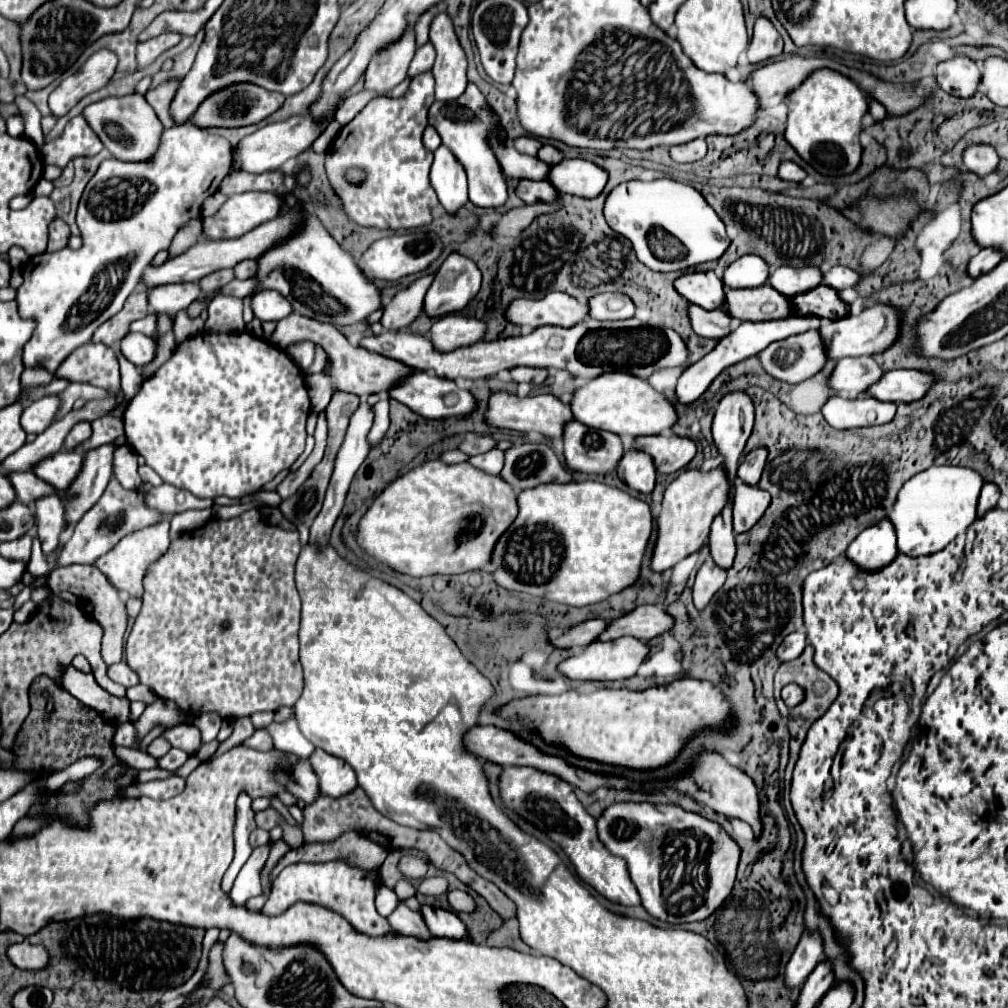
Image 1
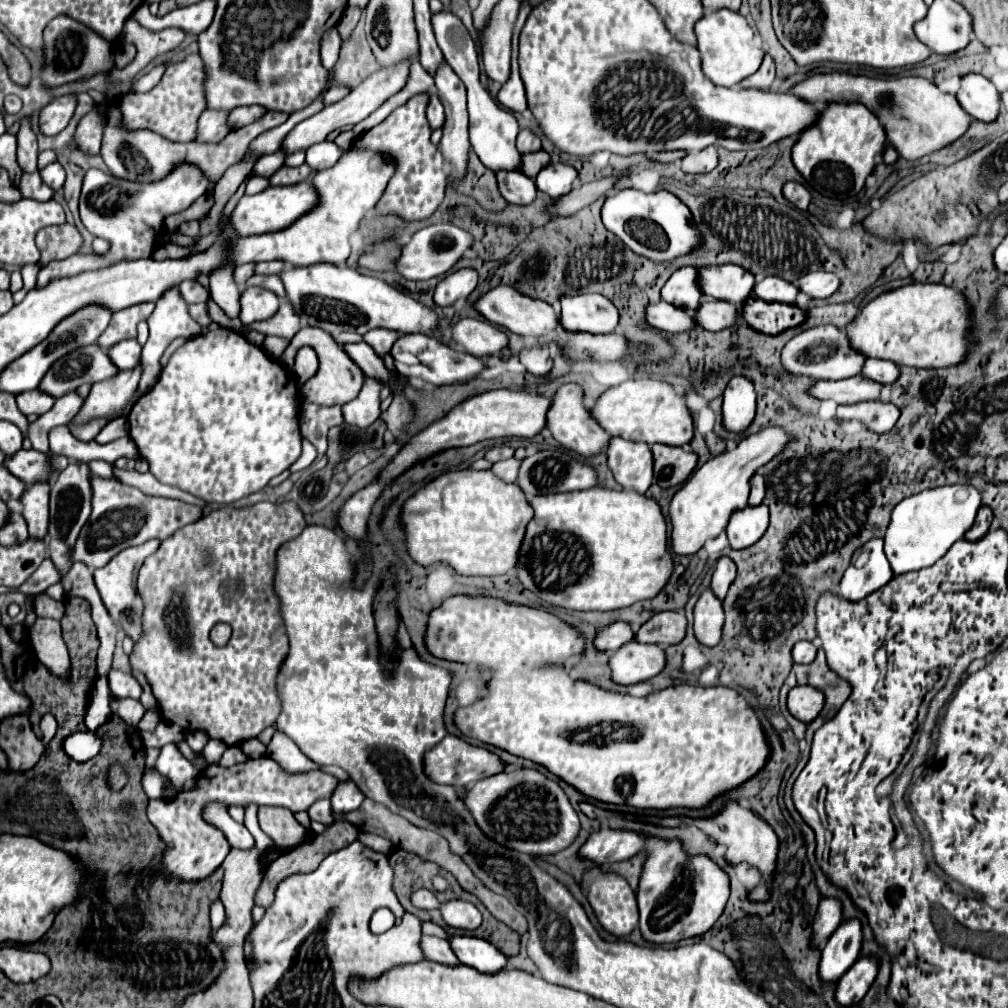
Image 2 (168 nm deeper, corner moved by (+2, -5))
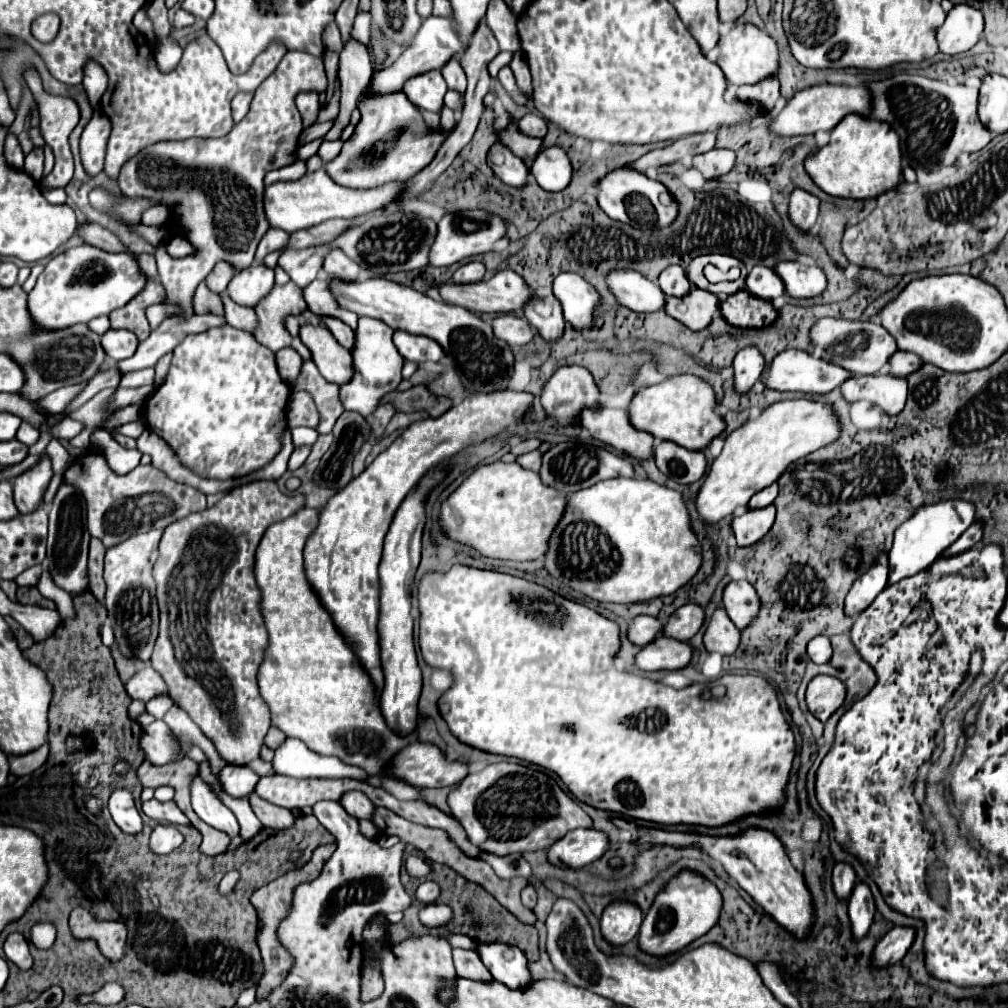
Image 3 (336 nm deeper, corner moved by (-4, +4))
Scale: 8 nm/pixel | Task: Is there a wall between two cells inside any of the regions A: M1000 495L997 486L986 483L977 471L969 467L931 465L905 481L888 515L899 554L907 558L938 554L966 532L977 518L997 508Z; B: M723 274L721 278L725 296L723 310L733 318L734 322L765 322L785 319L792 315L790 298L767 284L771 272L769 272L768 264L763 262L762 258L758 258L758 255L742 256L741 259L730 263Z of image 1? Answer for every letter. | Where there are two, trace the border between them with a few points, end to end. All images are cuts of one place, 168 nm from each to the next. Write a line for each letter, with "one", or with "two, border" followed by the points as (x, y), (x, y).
A: two, border (985, 482), (981, 486), (976, 505), (977, 517)
B: two, border (766, 284), (746, 288), (724, 286)

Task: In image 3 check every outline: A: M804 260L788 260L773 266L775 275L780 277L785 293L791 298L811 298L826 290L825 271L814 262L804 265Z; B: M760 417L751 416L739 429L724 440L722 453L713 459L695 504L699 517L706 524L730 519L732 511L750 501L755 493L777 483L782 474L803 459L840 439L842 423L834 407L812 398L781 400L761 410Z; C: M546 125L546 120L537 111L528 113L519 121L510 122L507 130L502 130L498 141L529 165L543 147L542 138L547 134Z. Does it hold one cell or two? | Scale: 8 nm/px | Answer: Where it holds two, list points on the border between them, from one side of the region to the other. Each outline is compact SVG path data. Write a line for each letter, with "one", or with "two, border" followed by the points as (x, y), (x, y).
A: one
B: one
C: two, border (516, 121), (517, 127), (524, 134), (541, 140)

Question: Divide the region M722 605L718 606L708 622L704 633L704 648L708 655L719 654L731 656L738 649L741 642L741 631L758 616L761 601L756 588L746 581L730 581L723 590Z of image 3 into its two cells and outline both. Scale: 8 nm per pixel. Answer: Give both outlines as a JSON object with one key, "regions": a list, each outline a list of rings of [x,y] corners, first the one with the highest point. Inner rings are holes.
{"regions":[[[[730,581],[723,590],[722,606],[734,626],[744,631],[758,616],[761,601],[756,588],[746,581]]],[[[722,605],[716,608],[709,621],[703,638],[708,655],[731,656],[740,645],[741,631],[734,626]]]]}

